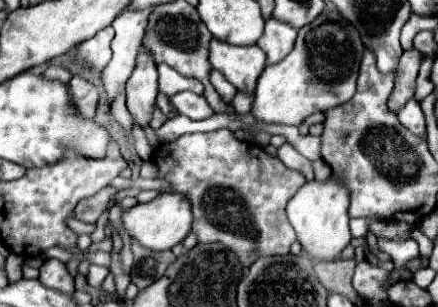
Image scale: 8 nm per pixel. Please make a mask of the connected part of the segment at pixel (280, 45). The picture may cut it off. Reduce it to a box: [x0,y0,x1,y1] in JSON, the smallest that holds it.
[258,18,296,64]

